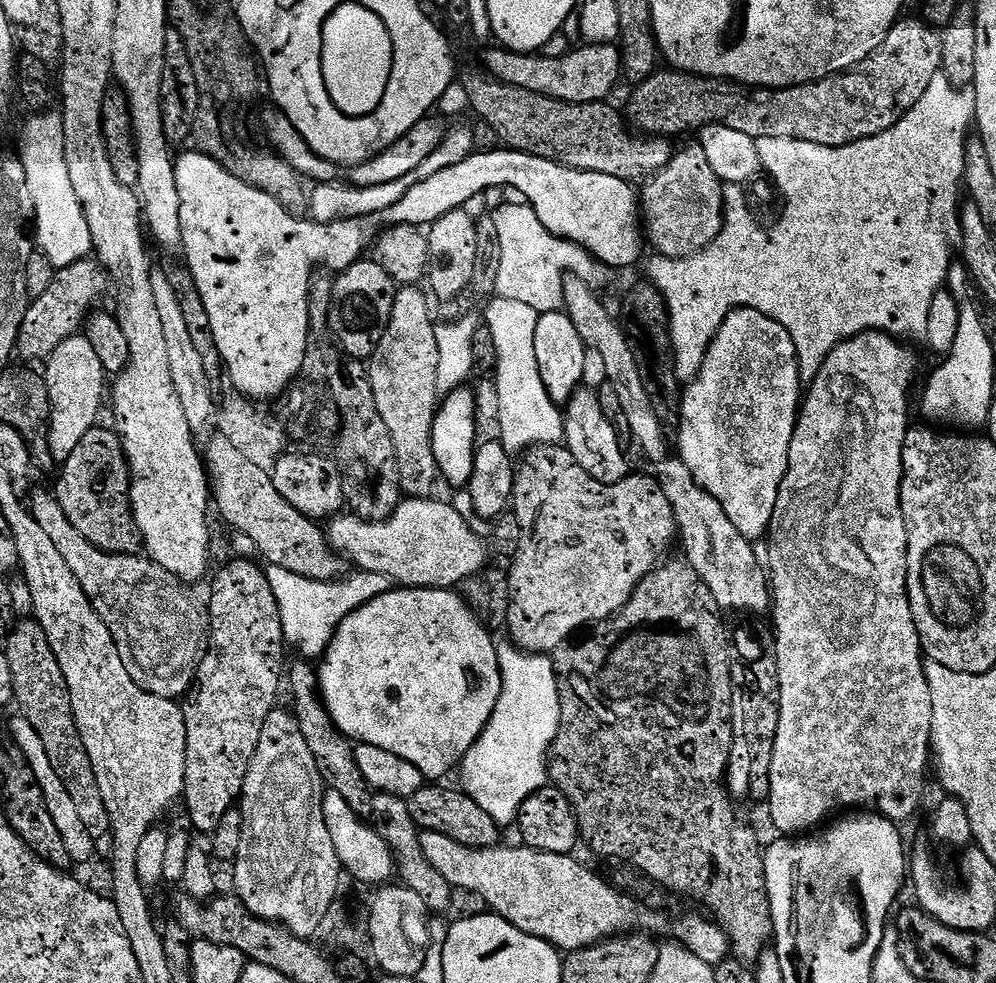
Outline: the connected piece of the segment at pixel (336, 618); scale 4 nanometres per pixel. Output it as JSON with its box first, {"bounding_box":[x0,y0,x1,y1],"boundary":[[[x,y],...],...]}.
{"bounding_box":[272,569,392,657],"boundary":[[[275,569],[272,589],[282,618],[284,639],[304,655],[301,657],[323,657],[341,622],[366,602],[391,589],[392,582],[387,576],[361,571],[357,571],[355,575],[339,580],[311,580],[290,574],[290,570]]]}

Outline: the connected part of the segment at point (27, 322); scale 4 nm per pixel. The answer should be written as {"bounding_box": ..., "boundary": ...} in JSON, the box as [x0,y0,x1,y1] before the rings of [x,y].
{"bounding_box":[16,258,109,362],"boundary":[[[85,258],[59,269],[46,294],[35,297],[25,307],[24,321],[16,339],[16,352],[24,355],[28,362],[47,361],[62,341],[81,331],[86,317],[93,311],[92,303],[109,288],[109,277],[95,259]]]}

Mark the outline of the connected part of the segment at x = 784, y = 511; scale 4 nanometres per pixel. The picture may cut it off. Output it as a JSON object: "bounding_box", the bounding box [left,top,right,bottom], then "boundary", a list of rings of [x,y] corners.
{"bounding_box":[766,332,932,834],"boundary":[[[863,332],[863,333],[862,333],[862,334],[858,334],[858,335],[857,335],[857,336],[855,336],[855,337],[854,337],[854,338],[850,338],[850,339],[849,339],[849,340],[843,340],[843,342],[841,342],[841,343],[840,343],[840,344],[839,344],[839,345],[838,345],[838,347],[837,347],[837,348],[836,348],[836,349],[835,349],[835,350],[834,350],[834,351],[832,351],[832,352],[831,352],[831,354],[829,354],[829,355],[828,355],[828,357],[827,357],[827,358],[826,358],[826,359],[824,359],[824,361],[823,361],[823,362],[821,362],[821,364],[820,364],[820,369],[819,369],[819,370],[818,370],[818,374],[817,374],[817,375],[816,375],[816,376],[815,376],[815,377],[814,377],[814,379],[812,379],[812,381],[811,381],[811,382],[810,382],[810,383],[809,383],[809,384],[808,384],[808,385],[807,385],[807,388],[806,388],[806,395],[805,395],[805,396],[804,396],[804,397],[803,397],[803,400],[802,400],[802,403],[801,403],[801,405],[800,405],[800,415],[799,415],[799,416],[797,416],[797,418],[796,418],[796,429],[795,429],[795,430],[794,430],[794,438],[793,438],[793,439],[792,439],[792,441],[791,441],[791,442],[790,442],[790,454],[789,454],[789,455],[788,455],[788,469],[787,469],[787,470],[786,470],[786,474],[785,474],[785,475],[784,475],[784,477],[783,477],[783,478],[782,478],[782,486],[781,486],[781,487],[780,487],[780,489],[779,489],[779,490],[778,490],[778,506],[774,506],[774,518],[773,518],[773,519],[772,519],[772,521],[771,521],[771,522],[770,522],[770,526],[769,526],[769,527],[768,527],[768,531],[767,531],[767,533],[766,533],[766,541],[767,541],[767,540],[768,540],[768,560],[767,560],[767,556],[766,556],[766,572],[767,572],[767,575],[768,575],[768,576],[769,576],[769,577],[770,577],[770,604],[771,604],[771,607],[772,607],[772,608],[773,608],[773,609],[774,609],[774,611],[773,611],[773,612],[772,612],[772,613],[771,613],[771,616],[772,616],[772,615],[773,615],[773,616],[772,616],[772,620],[773,620],[773,622],[774,622],[774,623],[776,623],[776,648],[775,648],[775,644],[774,644],[774,655],[775,655],[775,657],[776,657],[776,665],[777,665],[777,666],[778,666],[778,678],[779,678],[779,679],[780,679],[780,717],[779,717],[779,718],[778,718],[778,730],[777,730],[777,731],[776,731],[776,737],[775,737],[775,738],[774,738],[774,754],[773,754],[773,755],[772,755],[772,765],[771,765],[771,766],[770,766],[770,790],[769,790],[769,791],[768,791],[768,799],[767,799],[767,801],[766,801],[766,807],[768,807],[768,812],[769,812],[769,814],[770,814],[770,815],[772,815],[772,824],[773,824],[773,826],[774,826],[774,827],[776,827],[776,828],[777,828],[777,830],[778,830],[778,831],[780,831],[780,832],[777,832],[777,833],[780,833],[780,834],[804,834],[804,833],[807,833],[807,832],[808,832],[808,831],[809,831],[809,830],[812,830],[812,829],[815,829],[815,828],[816,828],[816,827],[817,827],[817,826],[820,826],[820,825],[823,825],[823,824],[824,824],[824,823],[825,823],[825,821],[827,821],[827,820],[828,820],[828,819],[829,819],[829,817],[828,817],[828,818],[827,818],[827,816],[828,816],[828,815],[830,815],[830,814],[831,814],[831,812],[836,812],[836,811],[838,811],[838,810],[839,810],[839,808],[848,808],[848,809],[844,809],[844,810],[860,810],[860,809],[863,809],[863,808],[864,808],[864,807],[865,807],[865,806],[870,806],[870,808],[871,808],[871,811],[873,811],[873,812],[878,812],[878,813],[880,813],[880,815],[881,815],[881,816],[885,816],[885,818],[886,818],[886,819],[888,819],[888,820],[895,820],[895,821],[897,821],[897,822],[903,822],[903,820],[908,820],[908,819],[910,819],[910,818],[911,818],[911,816],[912,816],[912,815],[914,815],[914,814],[915,814],[915,812],[916,812],[916,811],[918,811],[918,810],[919,810],[919,808],[920,808],[920,799],[922,799],[922,798],[923,798],[923,796],[924,796],[924,775],[926,775],[926,774],[927,774],[927,772],[928,772],[928,775],[929,775],[929,772],[930,772],[930,749],[931,749],[931,746],[932,746],[932,703],[931,703],[931,702],[930,702],[930,682],[926,682],[926,674],[925,674],[925,673],[924,673],[924,665],[925,665],[925,663],[926,663],[926,657],[925,657],[925,655],[924,655],[924,649],[923,649],[923,648],[921,648],[921,647],[920,647],[920,635],[919,635],[919,634],[918,634],[918,626],[917,626],[917,625],[916,625],[916,623],[915,623],[915,622],[914,622],[914,614],[913,614],[913,613],[912,613],[912,611],[911,611],[911,610],[910,610],[910,598],[909,598],[909,597],[908,597],[908,531],[907,531],[907,530],[906,530],[906,518],[905,518],[905,517],[904,517],[904,515],[903,515],[903,514],[902,514],[902,502],[901,502],[901,501],[900,501],[900,487],[901,487],[901,486],[902,486],[902,478],[903,478],[903,477],[904,477],[904,443],[905,443],[905,442],[906,442],[906,438],[907,438],[907,437],[908,437],[908,429],[909,429],[909,427],[910,427],[910,421],[908,421],[908,391],[910,391],[910,390],[911,390],[911,388],[912,388],[912,379],[914,379],[914,378],[915,378],[915,376],[916,376],[916,356],[915,356],[915,354],[914,354],[914,353],[912,353],[912,352],[911,352],[911,350],[910,350],[910,349],[908,349],[908,348],[907,348],[907,346],[906,346],[906,345],[904,345],[904,344],[907,344],[907,343],[904,343],[904,342],[901,342],[901,341],[900,341],[900,340],[899,340],[899,339],[897,339],[897,337],[895,337],[895,336],[889,336],[889,335],[888,335],[888,333],[886,333],[886,332]]]}

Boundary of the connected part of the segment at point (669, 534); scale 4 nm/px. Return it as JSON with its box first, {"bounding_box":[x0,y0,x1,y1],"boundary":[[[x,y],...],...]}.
{"bounding_box":[506,443,678,654],"boundary":[[[559,443],[529,448],[514,469],[516,481],[510,508],[518,518],[518,526],[522,526],[522,542],[511,557],[512,568],[507,569],[510,614],[506,632],[522,652],[551,654],[581,630],[620,612],[630,602],[640,580],[671,553],[668,551],[672,543],[677,543],[678,529],[674,510],[655,475],[630,474],[617,484],[603,484],[586,474],[572,451]]]}

